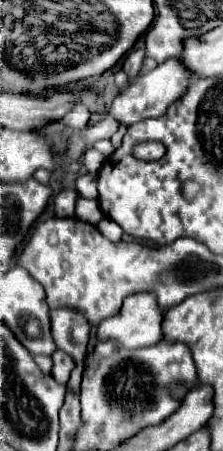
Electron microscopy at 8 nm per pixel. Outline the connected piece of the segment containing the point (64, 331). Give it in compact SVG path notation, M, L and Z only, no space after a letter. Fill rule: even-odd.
M56 309L50 311L50 331L58 349L66 349L66 353L72 353L72 357L76 357L76 369L72 371L72 377L80 379L84 369L86 343L90 337L88 321L84 321L82 313L76 313L72 309Z

